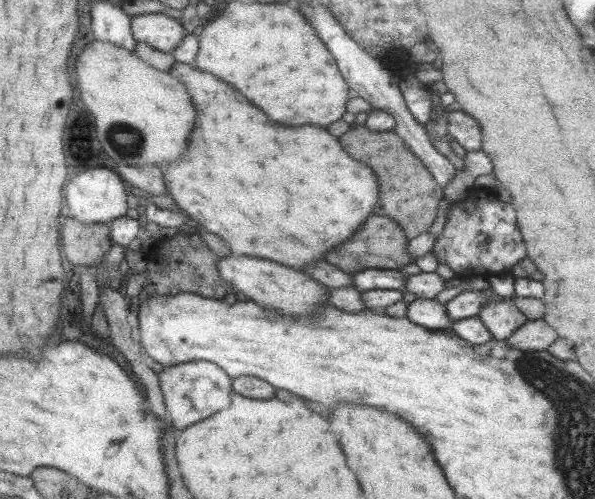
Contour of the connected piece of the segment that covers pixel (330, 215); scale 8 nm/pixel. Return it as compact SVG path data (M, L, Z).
M174 61L167 73L186 87L190 102L198 108L195 108L194 124L182 158L158 166L166 190L180 210L197 221L202 229L224 240L232 253L263 258L301 270L303 266L322 259L330 246L346 240L370 214L378 196L378 182L373 170L354 162L325 127L290 128L274 124L230 84L220 82L216 76L196 69L192 64Z

